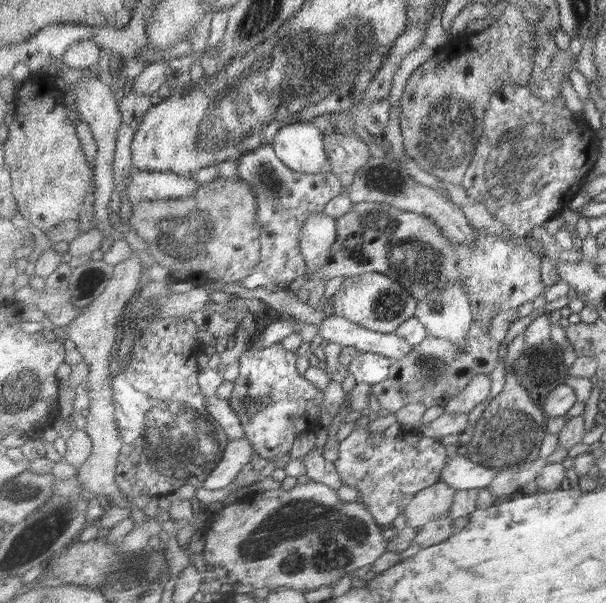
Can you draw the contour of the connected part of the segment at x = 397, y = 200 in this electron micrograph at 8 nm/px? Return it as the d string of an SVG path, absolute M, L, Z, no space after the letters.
M387 155L382 158L372 157L365 167L358 169L355 181L350 185L347 195L356 204L361 202L391 204L405 211L426 215L435 220L443 235L457 244L476 242L475 228L465 217L466 212L463 206L453 203L441 190L415 181L402 162L393 160Z

